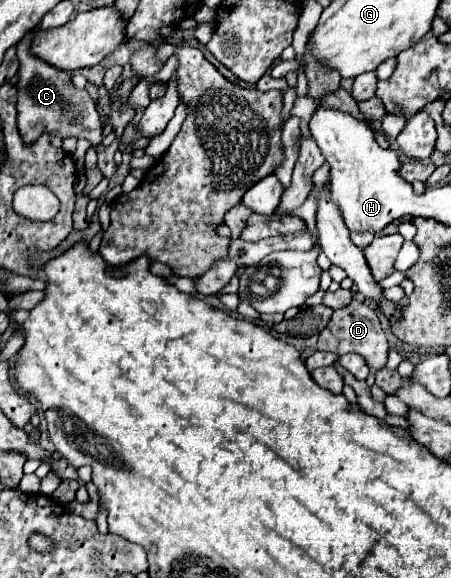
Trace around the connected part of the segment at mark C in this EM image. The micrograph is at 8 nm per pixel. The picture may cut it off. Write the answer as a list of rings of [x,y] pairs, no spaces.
[[[33,33],[27,35],[23,43],[17,43],[19,57],[19,79],[17,79],[17,127],[25,145],[33,145],[43,133],[51,139],[59,137],[61,141],[67,137],[87,139],[93,147],[101,145],[103,129],[99,123],[99,113],[91,95],[83,89],[77,89],[71,83],[71,77],[65,71],[59,71],[41,59],[33,57],[29,51],[29,43]]]

